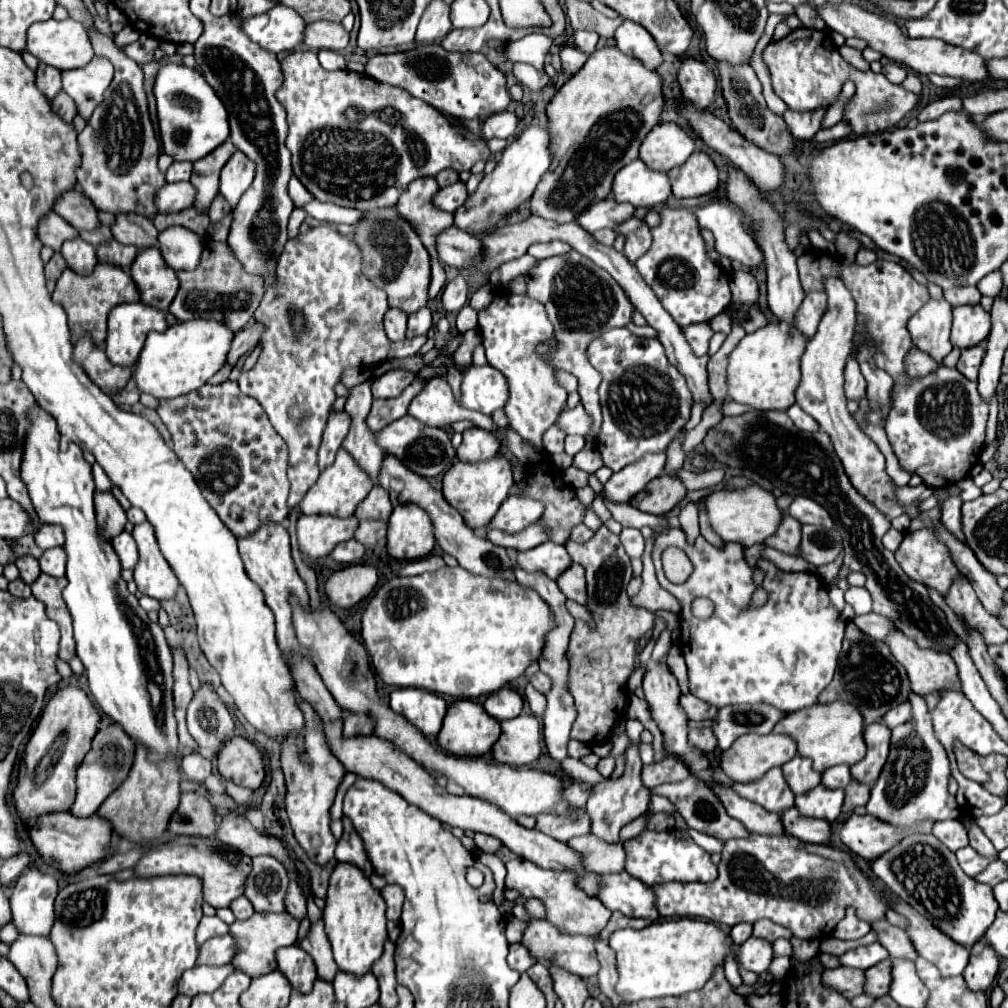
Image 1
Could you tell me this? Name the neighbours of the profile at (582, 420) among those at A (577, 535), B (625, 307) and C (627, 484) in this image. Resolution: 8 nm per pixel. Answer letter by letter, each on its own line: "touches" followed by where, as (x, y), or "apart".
A: apart
B: touches (590, 419)
C: apart

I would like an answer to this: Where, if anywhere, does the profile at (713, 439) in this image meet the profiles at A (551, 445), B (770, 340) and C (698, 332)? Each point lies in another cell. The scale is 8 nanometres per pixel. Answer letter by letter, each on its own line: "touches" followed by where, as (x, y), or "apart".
A: apart
B: touches (767, 410)
C: apart

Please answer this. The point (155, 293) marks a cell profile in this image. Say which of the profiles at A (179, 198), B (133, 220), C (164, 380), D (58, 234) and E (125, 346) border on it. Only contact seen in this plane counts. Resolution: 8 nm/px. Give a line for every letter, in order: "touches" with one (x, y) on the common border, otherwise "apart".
A: apart
B: touches (147, 246)
C: apart
D: apart
E: touches (153, 306)

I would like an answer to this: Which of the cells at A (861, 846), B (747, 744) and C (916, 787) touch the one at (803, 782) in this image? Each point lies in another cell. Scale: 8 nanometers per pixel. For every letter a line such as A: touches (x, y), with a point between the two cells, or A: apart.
A: apart
B: touches (788, 760)
C: apart

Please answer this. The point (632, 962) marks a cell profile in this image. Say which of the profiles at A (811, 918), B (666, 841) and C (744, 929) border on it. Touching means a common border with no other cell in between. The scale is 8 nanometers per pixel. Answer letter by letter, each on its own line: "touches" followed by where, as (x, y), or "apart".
A: touches (691, 917)
B: apart
C: touches (731, 938)

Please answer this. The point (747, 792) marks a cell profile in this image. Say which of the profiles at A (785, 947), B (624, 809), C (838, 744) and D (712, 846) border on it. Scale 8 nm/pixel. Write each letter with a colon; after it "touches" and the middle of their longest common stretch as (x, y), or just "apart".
A: apart
B: apart
C: apart
D: apart

